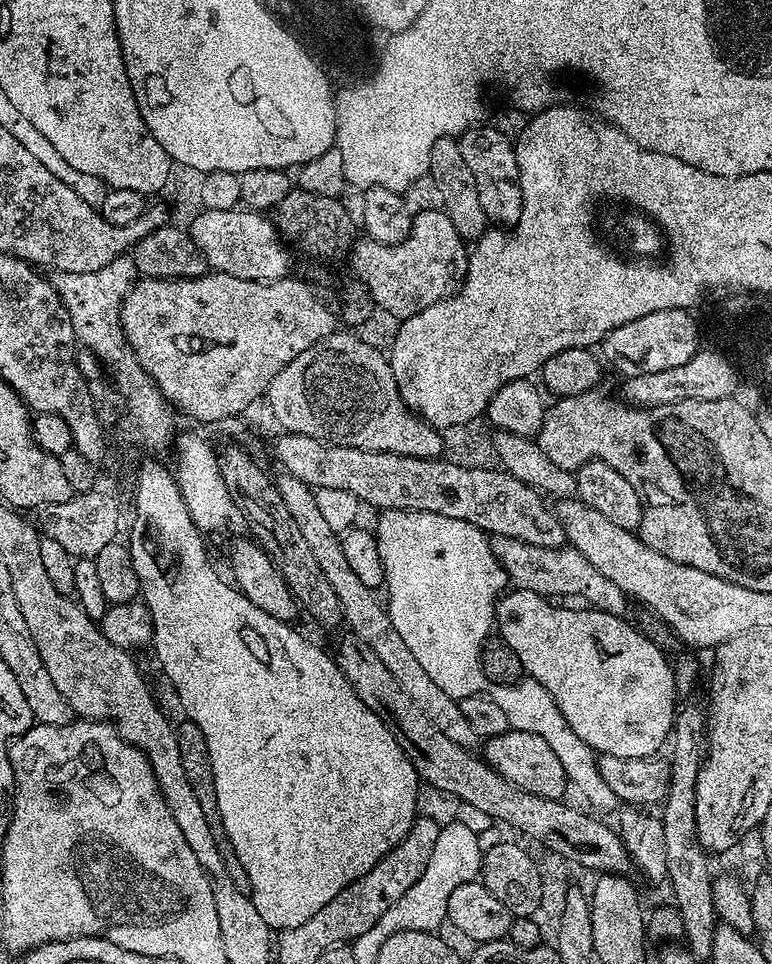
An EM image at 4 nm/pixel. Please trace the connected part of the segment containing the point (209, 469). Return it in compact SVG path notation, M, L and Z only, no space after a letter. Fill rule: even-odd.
M184 432L177 438L174 475L186 502L186 510L190 510L190 518L200 527L201 533L241 527L242 517L238 506L230 498L226 482L222 482L217 453L214 448L212 452L211 446L202 437L195 436L192 432Z

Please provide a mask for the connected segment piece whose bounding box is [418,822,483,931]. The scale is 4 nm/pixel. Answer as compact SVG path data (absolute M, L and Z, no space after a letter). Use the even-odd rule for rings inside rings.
M462 822L445 823L439 832L437 845L430 854L420 883L420 926L424 931L437 931L447 919L450 895L460 885L473 883L480 874L483 860L477 834Z

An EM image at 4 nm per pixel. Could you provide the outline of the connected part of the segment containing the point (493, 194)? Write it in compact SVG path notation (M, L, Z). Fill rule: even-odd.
M484 127L467 128L458 137L462 158L466 158L470 174L474 174L474 186L478 186L478 202L482 202L486 218L496 226L511 226L518 222L522 214L522 190L516 150L513 141L507 140L498 129Z

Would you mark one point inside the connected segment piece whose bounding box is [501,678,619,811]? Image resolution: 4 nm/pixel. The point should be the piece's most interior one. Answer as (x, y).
(530, 708)

